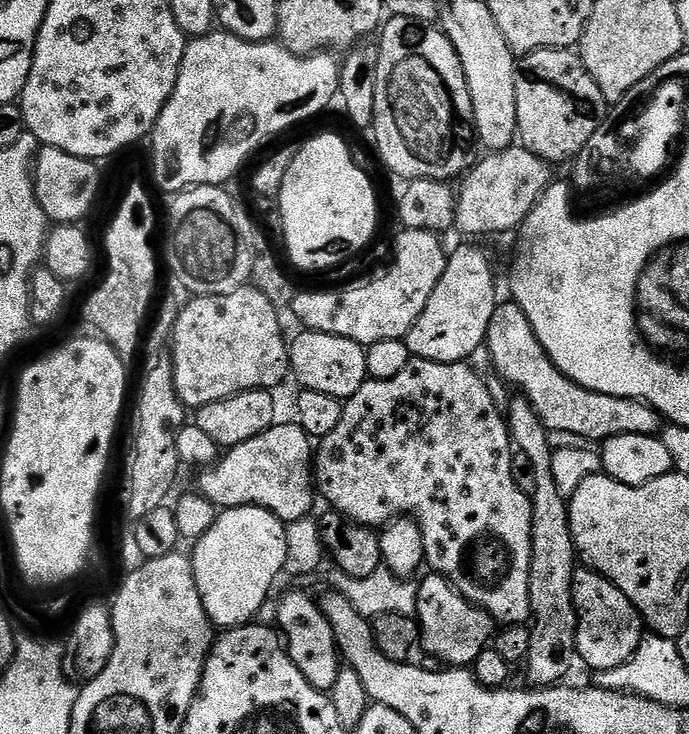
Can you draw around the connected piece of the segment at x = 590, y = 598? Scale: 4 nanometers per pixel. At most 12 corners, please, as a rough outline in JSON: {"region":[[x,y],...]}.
{"region":[[587,566],[572,576],[575,655],[593,673],[632,655],[632,603]]}

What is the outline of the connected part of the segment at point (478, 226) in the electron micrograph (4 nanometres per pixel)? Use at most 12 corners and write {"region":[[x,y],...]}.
{"region":[[519,146],[458,184],[455,231],[515,233],[553,179]]}

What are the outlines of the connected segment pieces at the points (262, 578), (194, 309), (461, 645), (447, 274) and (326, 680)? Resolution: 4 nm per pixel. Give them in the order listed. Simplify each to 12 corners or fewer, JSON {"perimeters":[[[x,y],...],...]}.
{"perimeters":[[[223,509],[193,545],[208,619],[251,623],[287,560],[286,526]],[[255,286],[197,296],[172,328],[185,409],[276,390],[281,313]],[[445,576],[416,584],[419,647],[467,669],[494,621]],[[464,242],[406,343],[459,364],[486,344],[498,303],[487,254]],[[288,592],[282,643],[306,682],[330,690],[342,666],[319,603]]]}

